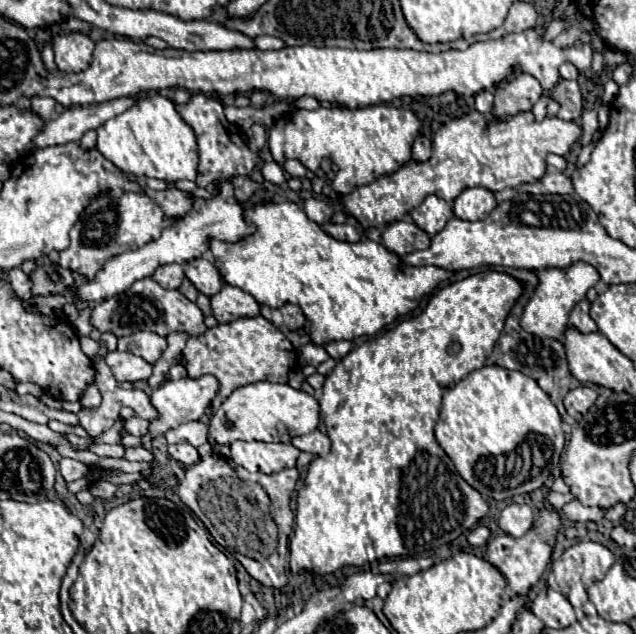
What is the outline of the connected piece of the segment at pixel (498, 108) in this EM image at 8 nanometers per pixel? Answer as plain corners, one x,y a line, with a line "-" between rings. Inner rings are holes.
519,73
505,87
499,87
495,91
495,103
491,107
491,113
499,119
509,119
519,111
531,111
541,95
541,83
531,73

